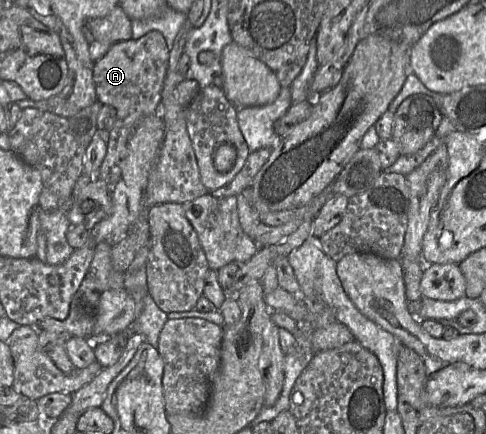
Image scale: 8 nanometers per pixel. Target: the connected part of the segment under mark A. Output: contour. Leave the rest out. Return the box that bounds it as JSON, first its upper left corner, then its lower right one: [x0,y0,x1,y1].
[92,31,169,192]

